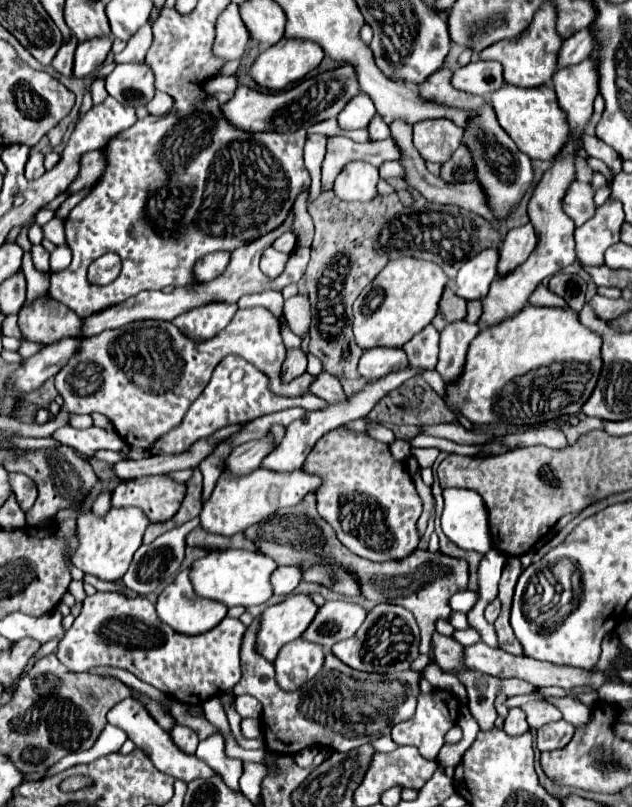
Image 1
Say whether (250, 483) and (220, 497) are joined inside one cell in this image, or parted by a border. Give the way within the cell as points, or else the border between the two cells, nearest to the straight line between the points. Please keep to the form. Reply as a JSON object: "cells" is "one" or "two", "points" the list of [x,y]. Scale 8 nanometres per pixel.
{"cells":"one","points":[[235,496]]}

